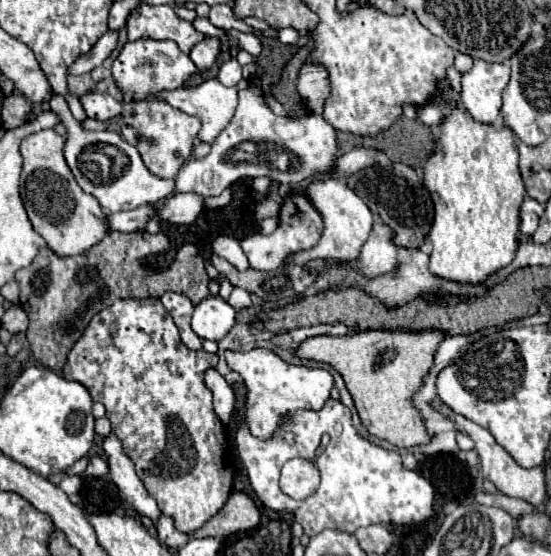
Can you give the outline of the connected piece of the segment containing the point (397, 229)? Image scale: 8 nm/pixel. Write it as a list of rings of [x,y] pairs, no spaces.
[[[392,162],[390,166],[394,168],[394,172],[390,172],[390,168],[382,168],[380,164],[376,168],[374,164],[362,172],[350,174],[346,180],[346,186],[362,198],[362,202],[370,208],[374,216],[378,216],[386,226],[394,230],[394,238],[392,238],[394,244],[404,248],[418,248],[422,238],[430,232],[432,218],[434,218],[430,194],[410,166],[402,162]]]

